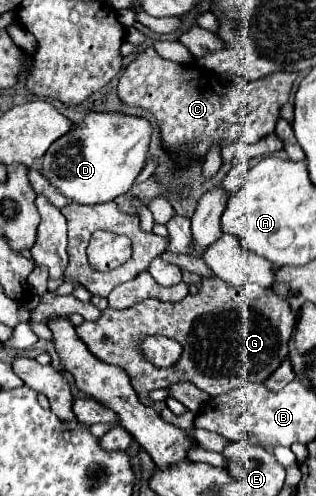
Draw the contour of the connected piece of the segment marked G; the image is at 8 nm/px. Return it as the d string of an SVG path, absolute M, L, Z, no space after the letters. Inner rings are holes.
M207 278L207 280L203 280L203 286L199 288L199 292L195 296L185 296L177 304L165 304L155 298L149 298L149 300L139 302L133 308L125 308L125 310L105 308L101 312L99 320L83 322L81 326L77 326L77 336L87 344L87 348L99 360L121 366L129 374L131 386L137 390L137 394L145 394L155 388L165 388L179 380L189 380L197 388L207 392L209 396L219 396L245 382L263 382L279 368L281 360L287 358L287 352L289 352L287 340L293 332L295 316L293 316L289 304L285 302L285 298L283 298L283 302L279 298L281 296L271 294L271 292L267 292L267 296L265 296L265 288L255 286L255 284L233 286L219 278ZM147 336L167 336L167 338L181 342L183 352L181 352L179 362L161 370L159 366L153 366L149 360L145 360L145 356L141 354L141 342Z

